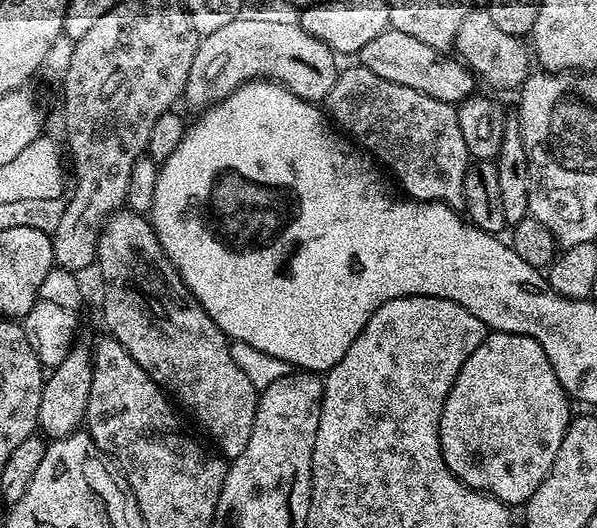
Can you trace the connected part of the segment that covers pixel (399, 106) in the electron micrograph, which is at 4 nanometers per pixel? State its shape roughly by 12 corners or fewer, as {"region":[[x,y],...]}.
{"region":[[344,68],[325,109],[410,200],[462,206],[456,106]]}

